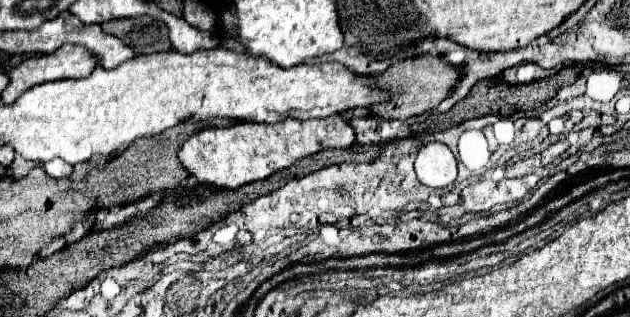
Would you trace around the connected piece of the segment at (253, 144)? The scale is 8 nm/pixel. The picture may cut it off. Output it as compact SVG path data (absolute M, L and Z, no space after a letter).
M342 114L322 120L284 120L276 124L236 122L224 128L200 130L178 150L184 168L198 178L198 182L214 184L218 188L240 188L256 180L264 180L278 170L292 166L296 160L312 156L328 148L348 148L356 142L356 134Z

